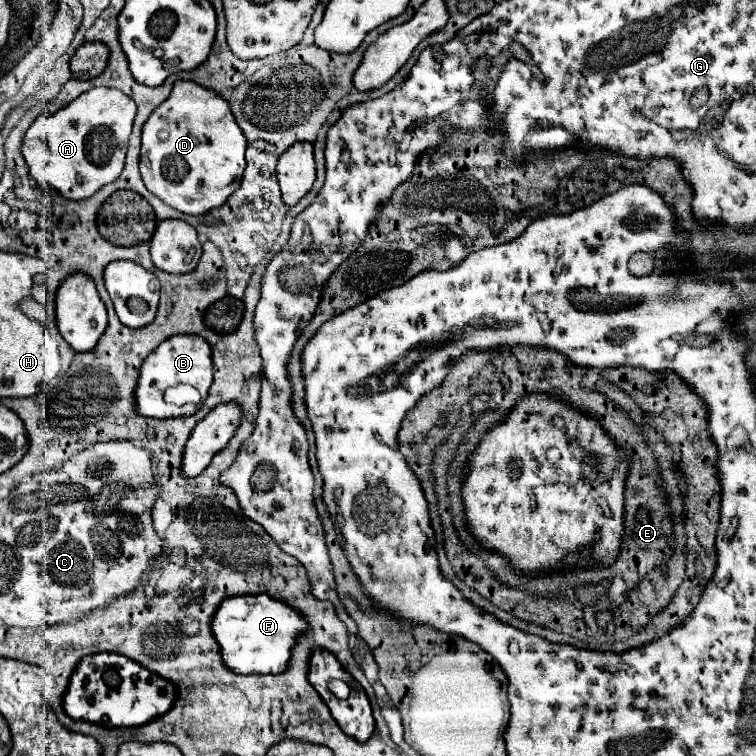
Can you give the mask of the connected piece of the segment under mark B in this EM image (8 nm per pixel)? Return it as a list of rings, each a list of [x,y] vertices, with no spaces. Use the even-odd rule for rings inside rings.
[[[176,334],[168,340],[164,340],[142,364],[140,380],[138,380],[138,388],[136,388],[138,414],[148,416],[148,418],[176,418],[176,416],[194,414],[202,406],[202,400],[208,396],[208,390],[212,386],[212,376],[214,376],[212,352],[210,352],[210,344],[204,342],[202,336]],[[178,384],[194,386],[200,392],[202,400],[198,404],[184,404],[184,406],[174,406],[174,404],[164,402],[166,388],[178,386]]]

